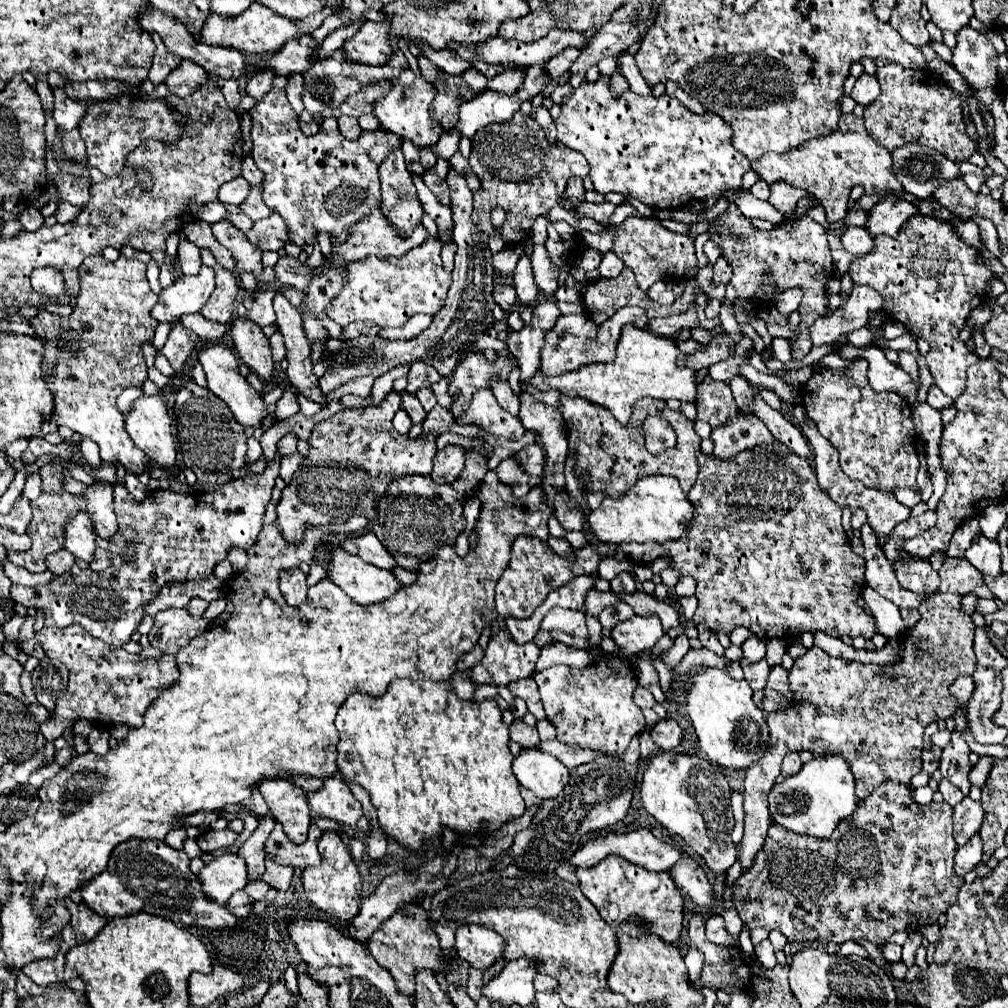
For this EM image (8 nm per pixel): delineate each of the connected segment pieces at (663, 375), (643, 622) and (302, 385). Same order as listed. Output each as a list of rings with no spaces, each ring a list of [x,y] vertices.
[[[624,325],[620,345],[616,349],[616,359],[612,363],[596,363],[580,367],[578,371],[570,371],[556,377],[544,377],[540,371],[532,377],[536,389],[542,391],[560,391],[568,397],[584,397],[592,403],[598,403],[612,411],[612,415],[622,423],[628,425],[632,409],[640,397],[654,397],[654,399],[680,399],[686,403],[694,403],[696,393],[696,369],[678,367],[676,359],[688,357],[684,351],[678,349],[672,337],[660,337],[650,331],[638,329],[636,325]]]
[[[656,613],[632,615],[628,621],[612,629],[612,639],[620,647],[622,657],[630,659],[630,663],[634,663],[634,655],[638,651],[650,649],[662,635],[664,635],[664,629]]]
[[[280,293],[274,297],[274,311],[278,317],[276,321],[278,331],[282,333],[286,345],[286,361],[288,361],[286,375],[290,383],[298,389],[300,395],[324,403],[324,395],[320,393],[318,387],[318,377],[312,373],[310,345],[308,339],[304,337],[300,311]]]

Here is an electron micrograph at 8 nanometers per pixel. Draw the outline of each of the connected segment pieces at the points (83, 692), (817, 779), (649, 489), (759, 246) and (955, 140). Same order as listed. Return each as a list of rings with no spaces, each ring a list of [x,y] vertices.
[[[68,625],[64,629],[44,627],[36,633],[36,639],[42,643],[46,657],[62,661],[70,671],[68,691],[58,699],[54,715],[40,725],[40,731],[48,741],[60,737],[62,731],[72,727],[78,719],[88,719],[96,727],[138,727],[144,723],[148,705],[180,677],[174,655],[162,655],[158,661],[142,661],[138,655],[132,655],[122,647],[92,637],[82,625]]]
[[[822,753],[820,757],[812,757],[804,763],[796,775],[772,787],[768,795],[768,809],[772,819],[784,825],[784,829],[826,839],[842,819],[848,819],[858,809],[854,791],[856,783],[850,763],[842,755]]]
[[[648,475],[630,487],[622,499],[604,499],[602,505],[590,511],[588,521],[594,535],[604,543],[668,543],[676,541],[688,533],[688,525],[694,519],[694,507],[682,491],[676,477],[664,475]]]
[[[730,205],[724,215],[718,219],[718,227],[714,235],[710,237],[716,245],[722,247],[724,257],[732,265],[732,285],[736,289],[736,295],[742,299],[750,301],[760,301],[760,281],[762,275],[766,273],[778,289],[794,289],[800,287],[804,295],[808,297],[808,303],[804,301],[806,309],[802,313],[802,329],[808,329],[814,319],[824,315],[824,309],[828,305],[826,301],[826,281],[834,273],[834,261],[830,257],[830,247],[826,239],[826,229],[810,219],[810,217],[800,217],[792,225],[782,225],[770,231],[758,231],[754,225],[740,213],[736,205]]]
[[[876,61],[878,83],[880,83],[880,97],[866,107],[864,121],[866,131],[878,143],[882,143],[888,151],[894,151],[908,143],[918,143],[926,147],[934,147],[952,161],[968,161],[970,155],[976,151],[974,139],[966,133],[966,119],[962,115],[960,101],[956,93],[940,79],[932,77],[932,71],[914,71],[906,69],[898,63],[890,61]]]

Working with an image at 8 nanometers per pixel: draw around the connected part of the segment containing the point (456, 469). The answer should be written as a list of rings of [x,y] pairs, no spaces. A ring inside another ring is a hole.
[[[446,445],[442,451],[436,453],[434,457],[434,469],[432,469],[432,479],[440,485],[448,483],[452,485],[462,469],[464,469],[464,461],[466,461],[466,449],[460,445]]]

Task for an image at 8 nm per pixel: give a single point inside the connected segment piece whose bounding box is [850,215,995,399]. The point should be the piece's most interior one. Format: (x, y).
(930, 279)

